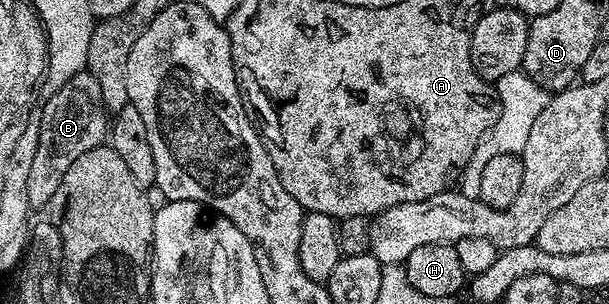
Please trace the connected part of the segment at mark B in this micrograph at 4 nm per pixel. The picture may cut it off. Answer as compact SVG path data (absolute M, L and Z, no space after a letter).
M85 70L74 74L46 102L38 130L38 146L34 150L34 162L30 162L30 174L26 182L26 198L29 209L43 209L54 198L54 190L62 182L62 174L70 170L70 162L86 150L94 150L105 143L110 132L110 116L104 107L98 82Z

